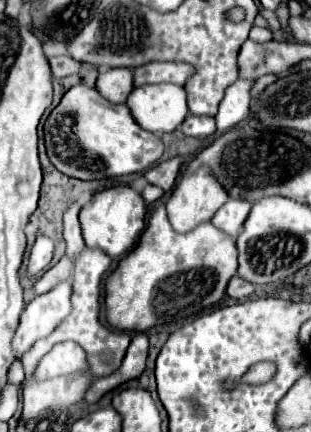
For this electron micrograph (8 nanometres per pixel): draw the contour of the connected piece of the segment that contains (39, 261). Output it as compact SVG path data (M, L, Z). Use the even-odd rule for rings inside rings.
M37 236L37 242L31 248L29 254L29 264L27 264L27 274L37 276L53 258L53 240L47 236Z

